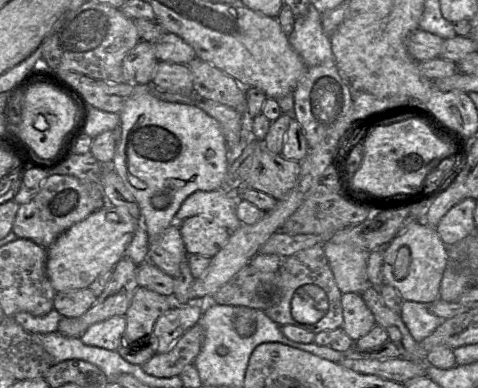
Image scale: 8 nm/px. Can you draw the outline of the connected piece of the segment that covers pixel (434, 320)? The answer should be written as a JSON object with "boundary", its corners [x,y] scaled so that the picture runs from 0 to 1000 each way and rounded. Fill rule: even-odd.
{"boundary":[[[843,776],[837,814],[862,869],[877,884],[927,832],[927,822],[897,799],[897,786],[866,776]]]}

